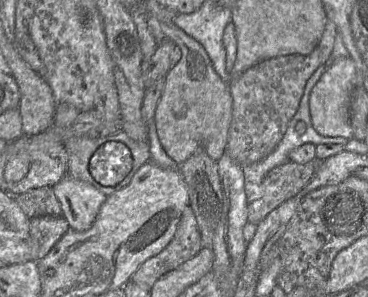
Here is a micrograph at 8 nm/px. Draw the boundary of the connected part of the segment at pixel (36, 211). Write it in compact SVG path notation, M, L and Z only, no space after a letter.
M46 186L16 196L22 211L28 218L62 216L61 205L52 187Z

